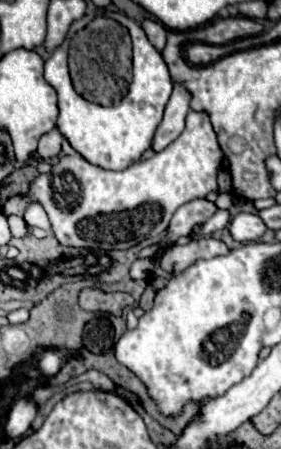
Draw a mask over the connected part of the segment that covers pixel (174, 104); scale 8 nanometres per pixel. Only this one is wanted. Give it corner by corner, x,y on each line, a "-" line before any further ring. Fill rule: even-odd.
175,81
171,99
165,107
165,117
163,117
163,121
157,127
157,133
153,137
155,151
165,149
171,141
175,141
181,135
181,131
185,129
185,117
189,113
189,101
191,101
191,93
185,89
183,83

